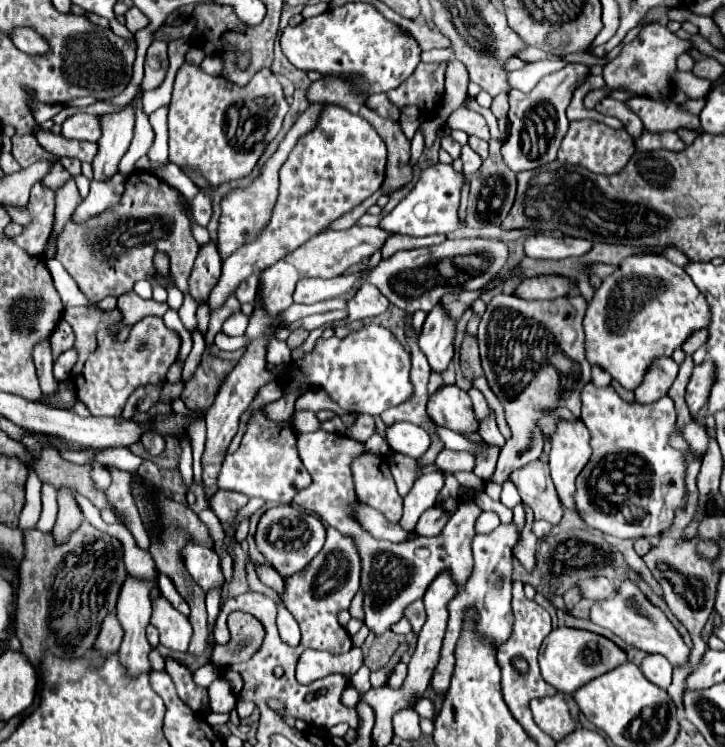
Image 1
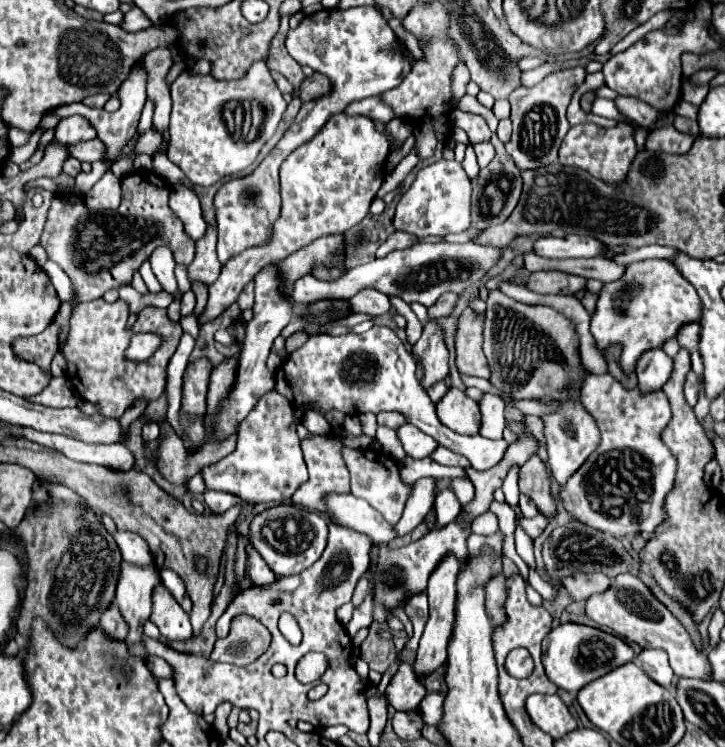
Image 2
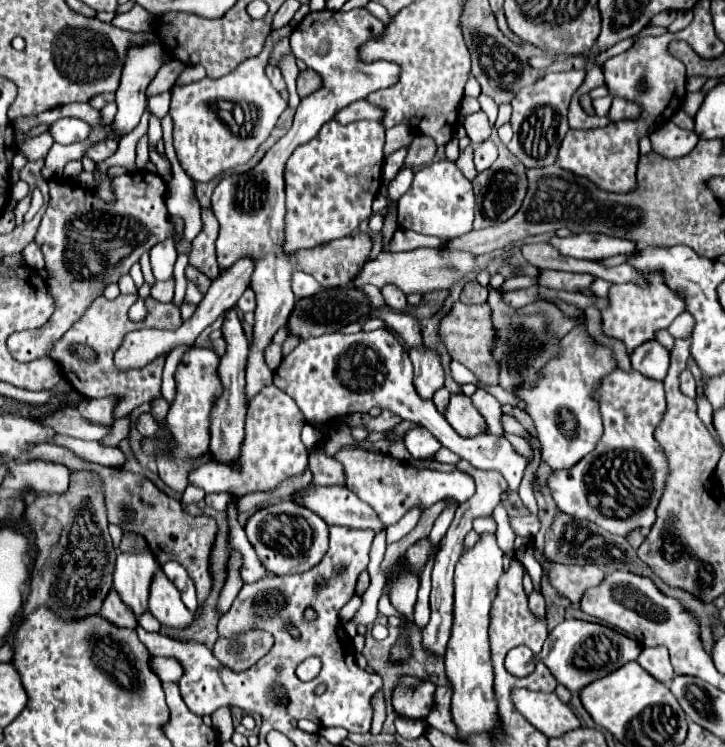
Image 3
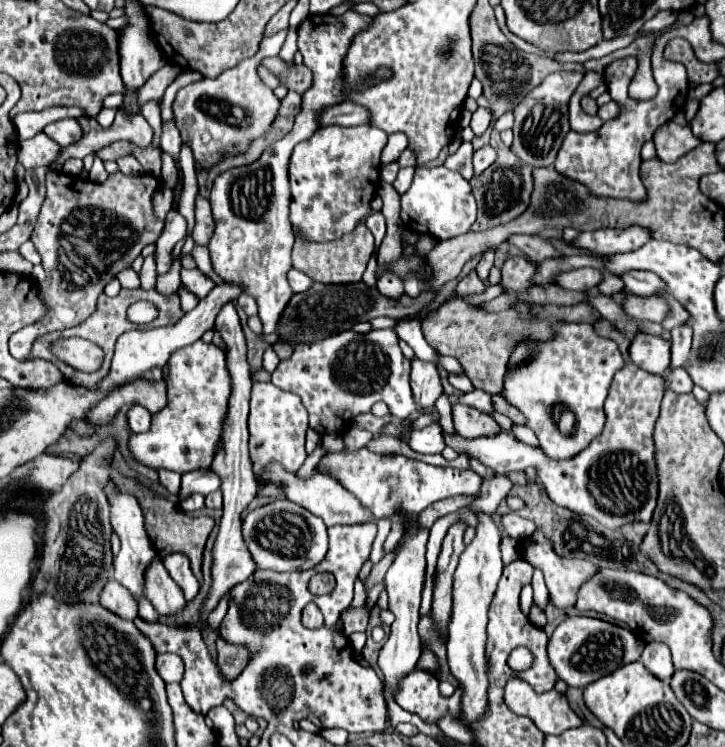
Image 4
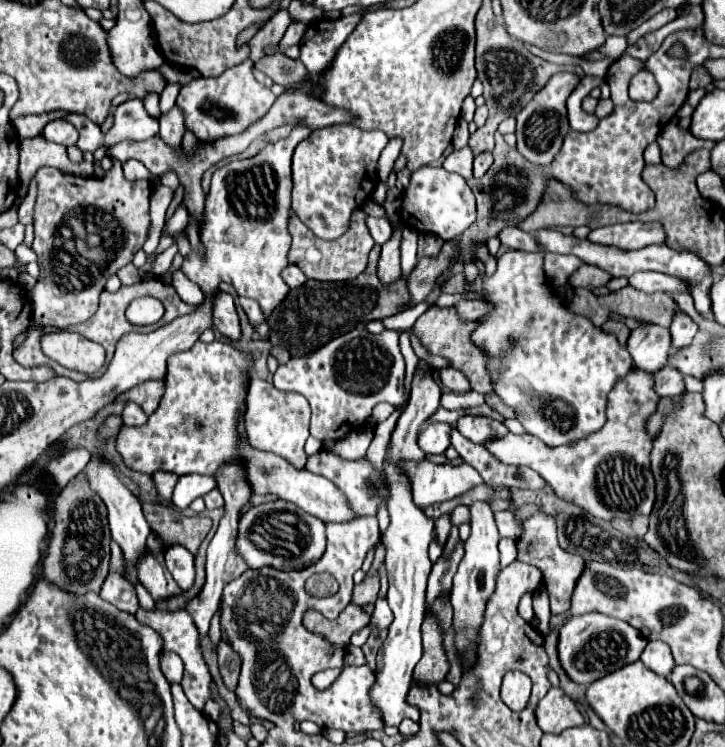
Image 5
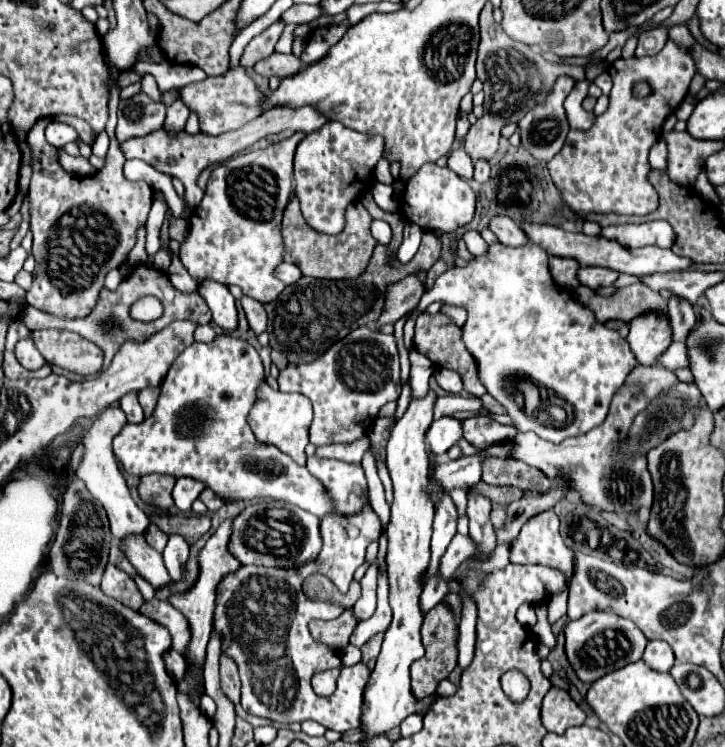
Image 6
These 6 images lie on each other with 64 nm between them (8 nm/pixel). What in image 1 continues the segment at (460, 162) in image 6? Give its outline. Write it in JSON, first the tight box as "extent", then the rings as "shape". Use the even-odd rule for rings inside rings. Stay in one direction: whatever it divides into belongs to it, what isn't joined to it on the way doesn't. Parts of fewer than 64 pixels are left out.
{"extent":[462,144,482,176],"shape":[[[466,144],[466,146],[462,146],[462,162],[464,162],[464,174],[470,176],[472,172],[476,172],[480,168],[482,158]]]}

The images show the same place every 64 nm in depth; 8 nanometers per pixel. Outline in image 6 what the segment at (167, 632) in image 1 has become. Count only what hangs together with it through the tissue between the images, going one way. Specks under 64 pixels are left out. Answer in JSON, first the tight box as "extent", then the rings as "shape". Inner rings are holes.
{"extent":[120,536,172,590],"shape":[[[130,536],[128,540],[124,540],[124,544],[120,544],[124,554],[128,556],[128,560],[132,562],[132,566],[136,568],[136,572],[152,584],[154,590],[172,584],[172,578],[168,576],[168,570],[164,566],[162,554],[156,552],[154,548],[150,548],[144,540],[144,536]]]}

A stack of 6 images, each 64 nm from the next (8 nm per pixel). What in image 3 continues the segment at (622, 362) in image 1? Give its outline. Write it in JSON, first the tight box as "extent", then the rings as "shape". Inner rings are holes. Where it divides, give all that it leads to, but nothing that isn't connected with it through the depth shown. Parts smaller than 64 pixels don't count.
{"extent":[600,272,686,354],"shape":[[[644,272],[648,286],[640,288],[638,284],[614,284],[608,294],[608,306],[600,310],[602,314],[602,332],[608,338],[622,340],[626,344],[628,354],[632,354],[640,344],[656,338],[658,330],[668,330],[668,326],[686,312],[686,302],[664,282],[662,272]]]}

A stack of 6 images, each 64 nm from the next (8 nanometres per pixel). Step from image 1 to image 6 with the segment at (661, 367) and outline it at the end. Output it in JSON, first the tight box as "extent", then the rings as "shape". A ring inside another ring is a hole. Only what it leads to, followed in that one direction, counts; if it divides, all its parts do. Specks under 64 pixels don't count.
{"extent":[626,314,672,366],"shape":[[[644,314],[634,318],[630,322],[630,334],[626,340],[638,364],[654,366],[672,344],[672,330],[668,328],[668,318],[658,318],[656,314]]]}

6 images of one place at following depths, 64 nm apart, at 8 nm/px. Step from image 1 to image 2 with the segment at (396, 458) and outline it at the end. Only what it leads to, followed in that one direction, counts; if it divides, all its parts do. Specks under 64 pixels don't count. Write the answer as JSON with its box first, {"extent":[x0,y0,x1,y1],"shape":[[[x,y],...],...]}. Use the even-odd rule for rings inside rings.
{"extent":[398,456,468,486],"shape":[[[406,456],[402,462],[398,462],[398,472],[400,472],[400,480],[406,486],[412,486],[418,478],[424,478],[424,476],[434,476],[434,478],[468,478],[462,468],[440,466],[432,458],[414,460],[410,456]]]}

